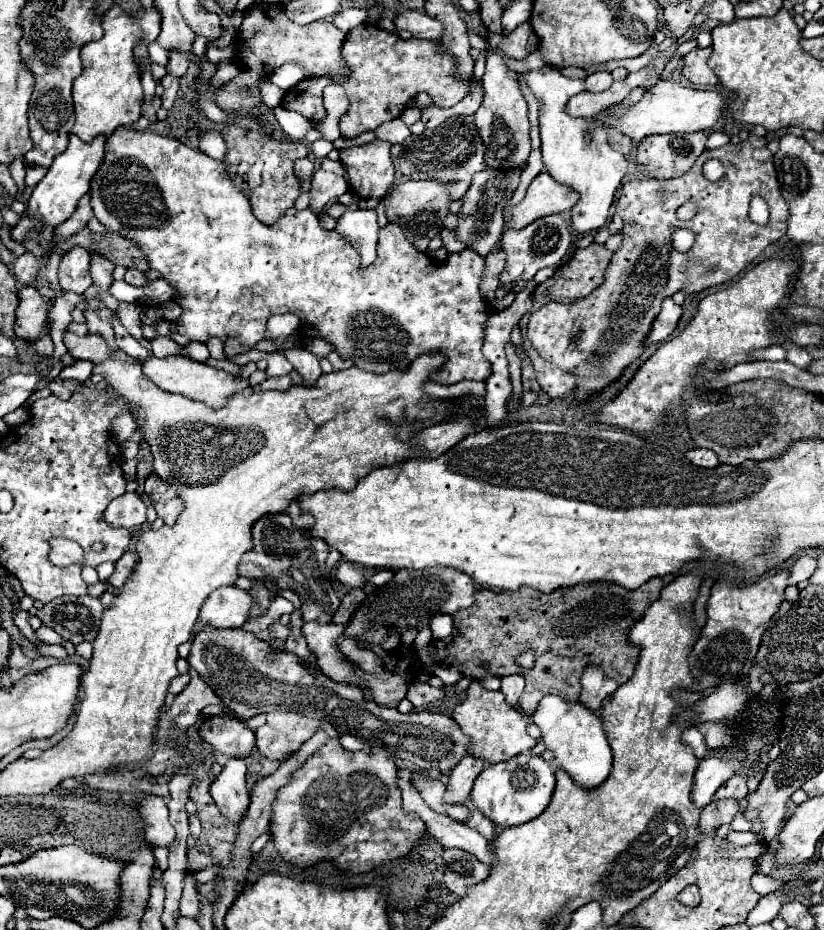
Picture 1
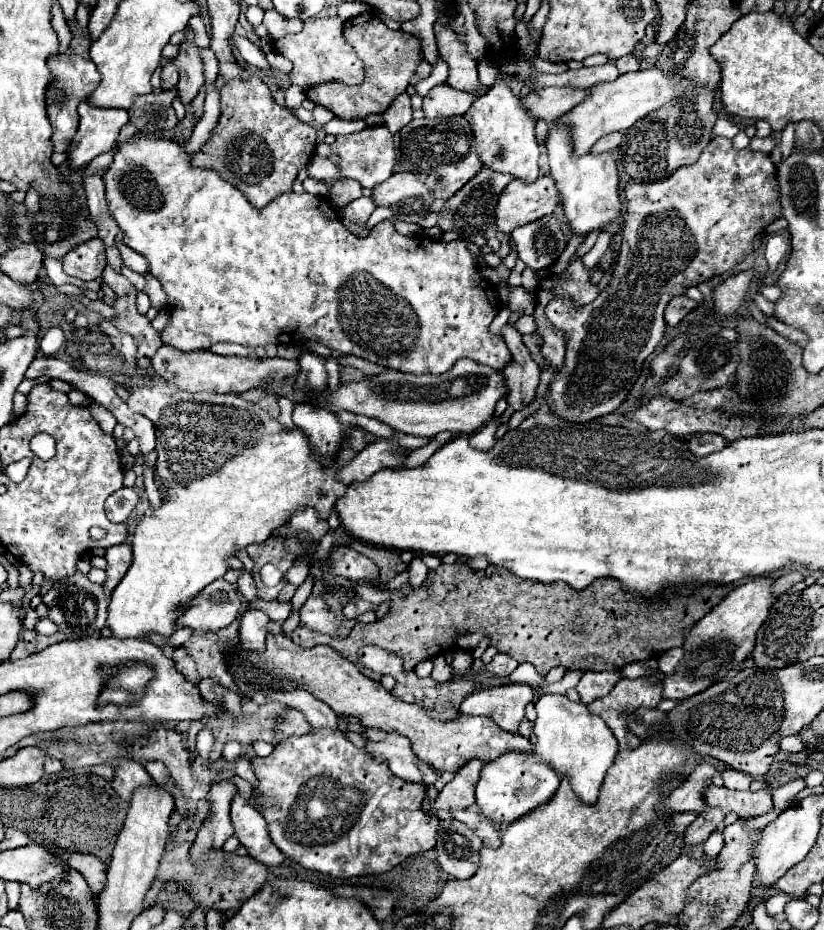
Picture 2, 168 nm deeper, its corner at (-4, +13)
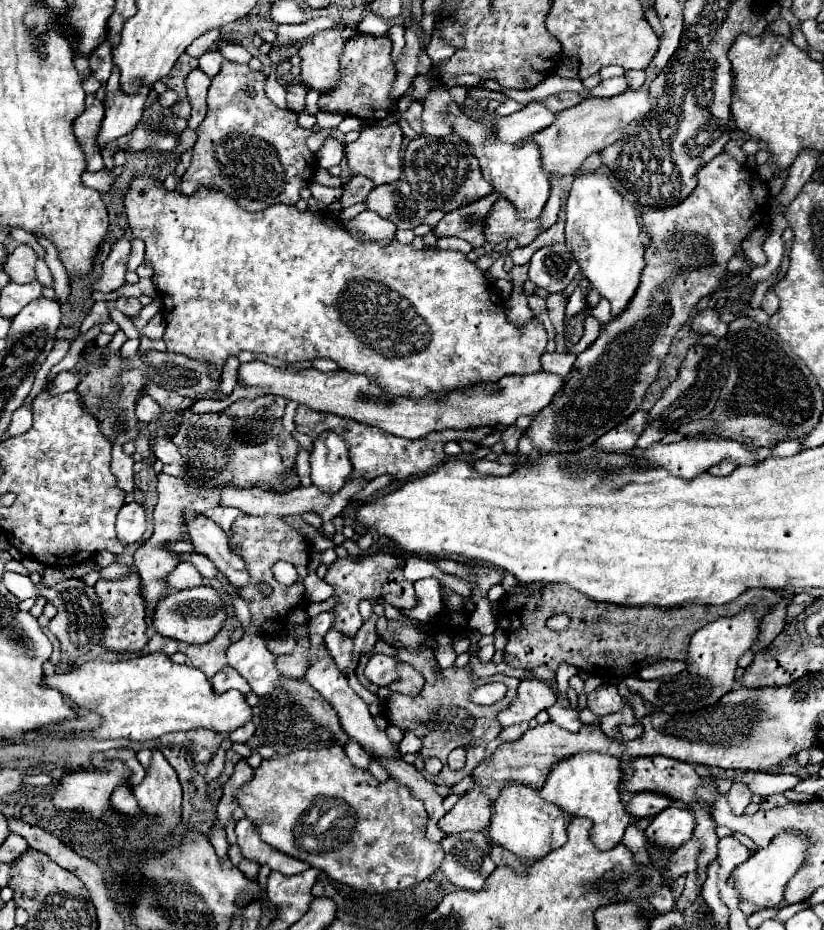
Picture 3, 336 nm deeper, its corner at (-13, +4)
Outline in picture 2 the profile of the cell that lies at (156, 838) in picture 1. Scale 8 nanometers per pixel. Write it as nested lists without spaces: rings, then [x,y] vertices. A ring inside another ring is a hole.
[[[119,760],[119,764],[115,766],[113,788],[125,802],[131,802],[135,788],[153,786],[153,784],[155,784],[153,778],[147,774],[147,770],[141,764],[135,764],[131,760]]]

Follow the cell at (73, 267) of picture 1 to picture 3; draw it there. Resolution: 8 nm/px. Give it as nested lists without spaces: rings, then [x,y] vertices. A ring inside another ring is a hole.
[[[122,237],[120,241],[116,241],[108,259],[104,261],[102,277],[94,283],[94,291],[112,293],[118,287],[122,287],[126,283],[124,275],[126,275],[126,259],[128,257],[130,257],[130,241],[126,237]]]

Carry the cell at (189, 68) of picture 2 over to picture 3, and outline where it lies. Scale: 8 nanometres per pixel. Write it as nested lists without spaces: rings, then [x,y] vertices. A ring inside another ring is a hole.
[[[194,69],[184,85],[186,85],[186,91],[188,91],[188,99],[192,103],[192,117],[188,121],[188,127],[190,129],[198,129],[198,125],[204,121],[206,117],[206,93],[208,93],[208,87],[210,87],[210,77],[200,71],[200,69]]]

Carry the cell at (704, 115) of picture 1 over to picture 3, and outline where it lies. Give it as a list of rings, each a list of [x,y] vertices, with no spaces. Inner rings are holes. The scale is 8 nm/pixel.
[[[628,89],[622,95],[616,95],[610,99],[588,97],[588,99],[582,99],[578,105],[556,113],[556,119],[544,131],[530,135],[530,139],[540,147],[540,159],[548,175],[558,175],[558,177],[572,175],[578,171],[578,167],[588,155],[600,153],[608,145],[618,141],[622,135],[622,129],[636,117],[646,115],[654,105],[656,101],[644,89],[638,89],[638,91]]]

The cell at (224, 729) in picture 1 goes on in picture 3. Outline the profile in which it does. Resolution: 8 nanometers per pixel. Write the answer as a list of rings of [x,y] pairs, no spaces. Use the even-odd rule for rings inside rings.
[[[226,667],[226,671],[218,671],[212,677],[212,687],[214,687],[214,693],[222,693],[222,691],[228,691],[228,689],[238,689],[246,695],[250,691],[250,685],[246,683],[246,679],[240,677],[236,671],[232,671],[232,667]]]

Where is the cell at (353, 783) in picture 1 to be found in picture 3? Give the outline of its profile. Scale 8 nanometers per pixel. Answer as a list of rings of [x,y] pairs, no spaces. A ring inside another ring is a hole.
[[[338,745],[264,759],[254,771],[254,779],[236,791],[236,801],[256,825],[262,841],[282,853],[308,861],[312,867],[326,871],[332,879],[366,893],[406,889],[420,883],[438,871],[444,859],[442,845],[426,839],[428,813],[424,811],[424,803],[414,799],[408,787],[398,781],[388,779],[386,783],[380,783],[370,771],[354,767]]]

